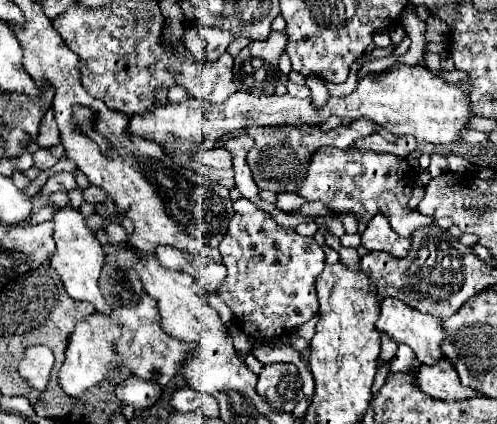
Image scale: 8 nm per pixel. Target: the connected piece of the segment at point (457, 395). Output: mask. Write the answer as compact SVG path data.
M440 360L432 366L420 366L418 370L408 370L408 374L414 378L416 386L432 396L434 400L454 402L474 396L472 388L466 388L460 384L460 378L454 370L454 366L448 360Z

